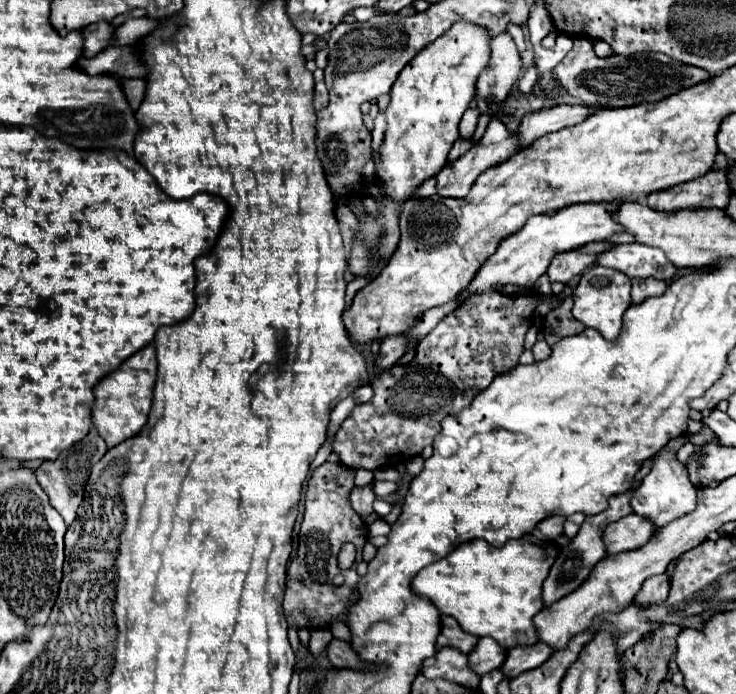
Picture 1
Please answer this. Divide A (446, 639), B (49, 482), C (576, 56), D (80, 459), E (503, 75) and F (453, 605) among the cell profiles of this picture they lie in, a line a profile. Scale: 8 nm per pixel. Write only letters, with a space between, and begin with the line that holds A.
A
B D
C
E
F

